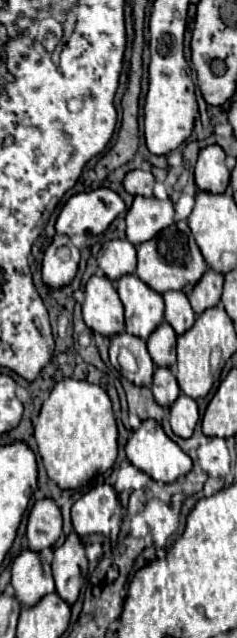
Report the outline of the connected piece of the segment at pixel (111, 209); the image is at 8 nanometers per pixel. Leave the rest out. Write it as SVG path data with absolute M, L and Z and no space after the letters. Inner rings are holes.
M101 186L91 192L79 192L61 208L55 230L65 236L101 234L123 210L121 196L111 188Z

